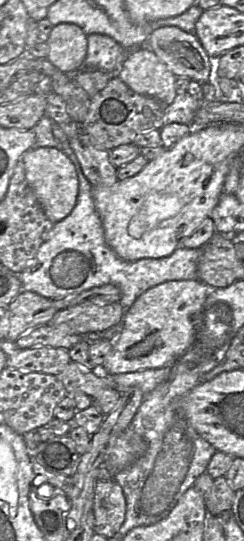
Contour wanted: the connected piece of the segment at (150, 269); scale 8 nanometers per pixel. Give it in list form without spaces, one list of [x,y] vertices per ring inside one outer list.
[[[52,123],[52,134],[59,143],[58,150],[63,152],[75,167],[79,182],[78,197],[71,213],[54,224],[35,258],[19,274],[22,290],[54,300],[112,284],[121,291],[119,302],[125,314],[135,301],[150,288],[168,281],[198,279],[197,267],[202,249],[180,246],[170,256],[158,259],[144,258],[133,262],[118,257],[105,242],[102,222],[94,207],[92,185],[83,174],[68,138],[61,127],[55,123]]]

